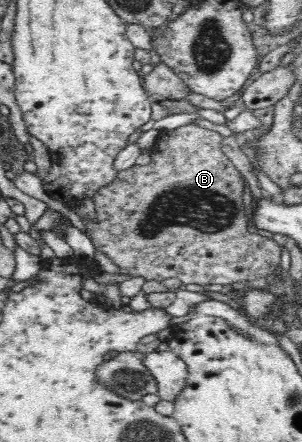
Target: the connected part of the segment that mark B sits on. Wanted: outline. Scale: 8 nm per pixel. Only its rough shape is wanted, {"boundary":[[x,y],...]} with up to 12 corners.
{"boundary":[[159,130],[80,217],[120,274],[259,284],[221,135]]}

